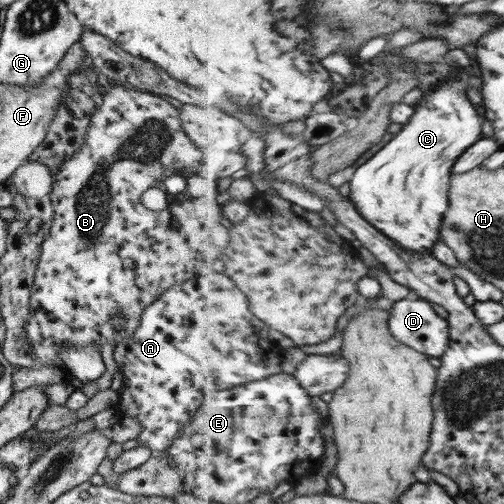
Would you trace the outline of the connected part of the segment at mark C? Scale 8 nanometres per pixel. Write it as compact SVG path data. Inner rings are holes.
M456 78L448 82L443 82L440 86L437 85L432 90L427 92L425 96L416 104L415 112L407 124L402 125L402 129L397 133L396 137L390 140L380 151L376 152L366 163L361 165L353 172L350 180L351 193L349 198L355 202L357 210L366 218L375 228L383 231L388 237L396 240L404 249L414 253L431 253L434 251L435 243L442 238L442 222L445 218L447 209L450 207L450 188L453 168L458 163L458 158L467 153L479 139L483 137L482 109L478 104L471 102L471 98L467 96L467 88L465 78Z

